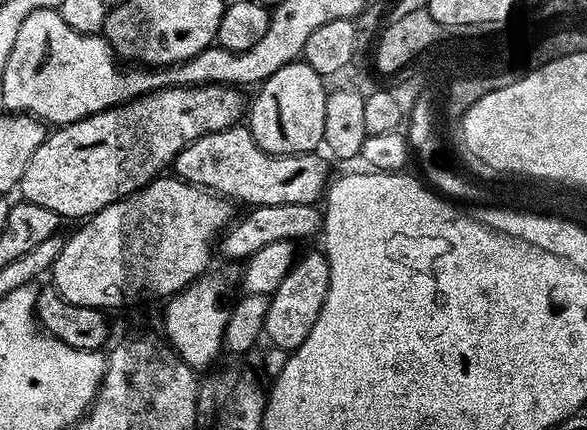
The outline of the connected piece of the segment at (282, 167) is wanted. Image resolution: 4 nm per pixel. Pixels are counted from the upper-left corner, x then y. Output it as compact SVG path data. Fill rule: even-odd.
M236 126L226 128L213 134L205 134L197 138L181 154L177 154L173 165L174 175L179 179L198 184L200 188L208 188L210 192L218 192L219 195L227 197L232 202L247 204L246 206L286 206L289 202L298 204L318 205L324 199L329 183L327 176L327 164L315 152L302 152L301 154L281 154L280 156L270 156L253 138L250 127Z

